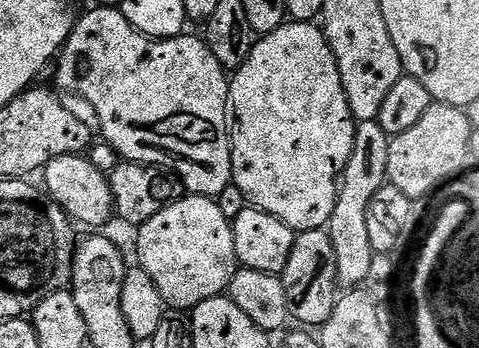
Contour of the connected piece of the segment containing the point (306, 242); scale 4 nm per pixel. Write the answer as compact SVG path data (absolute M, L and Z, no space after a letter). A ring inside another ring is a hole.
M329 230L297 232L292 257L288 257L288 265L284 265L280 278L284 293L288 293L291 320L308 329L318 329L326 324L340 298L336 249L332 249Z

